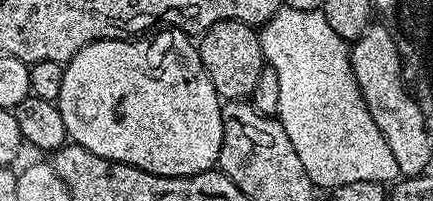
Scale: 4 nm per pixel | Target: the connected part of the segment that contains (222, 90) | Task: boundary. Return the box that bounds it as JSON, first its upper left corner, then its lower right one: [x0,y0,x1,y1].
[197,20,264,100]

